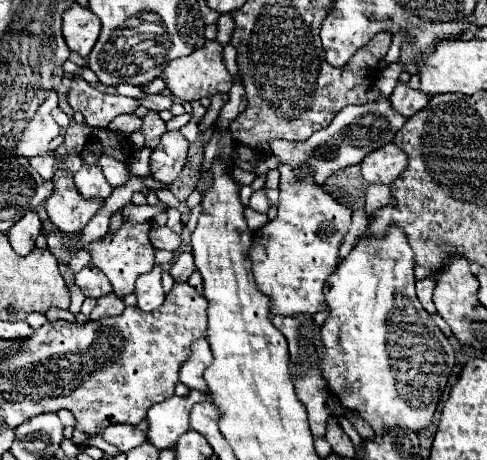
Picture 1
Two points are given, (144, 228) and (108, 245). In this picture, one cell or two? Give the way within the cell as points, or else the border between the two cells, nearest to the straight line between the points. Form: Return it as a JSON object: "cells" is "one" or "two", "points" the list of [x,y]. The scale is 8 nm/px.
{"cells":"one","points":[[124,231],[111,247]]}

